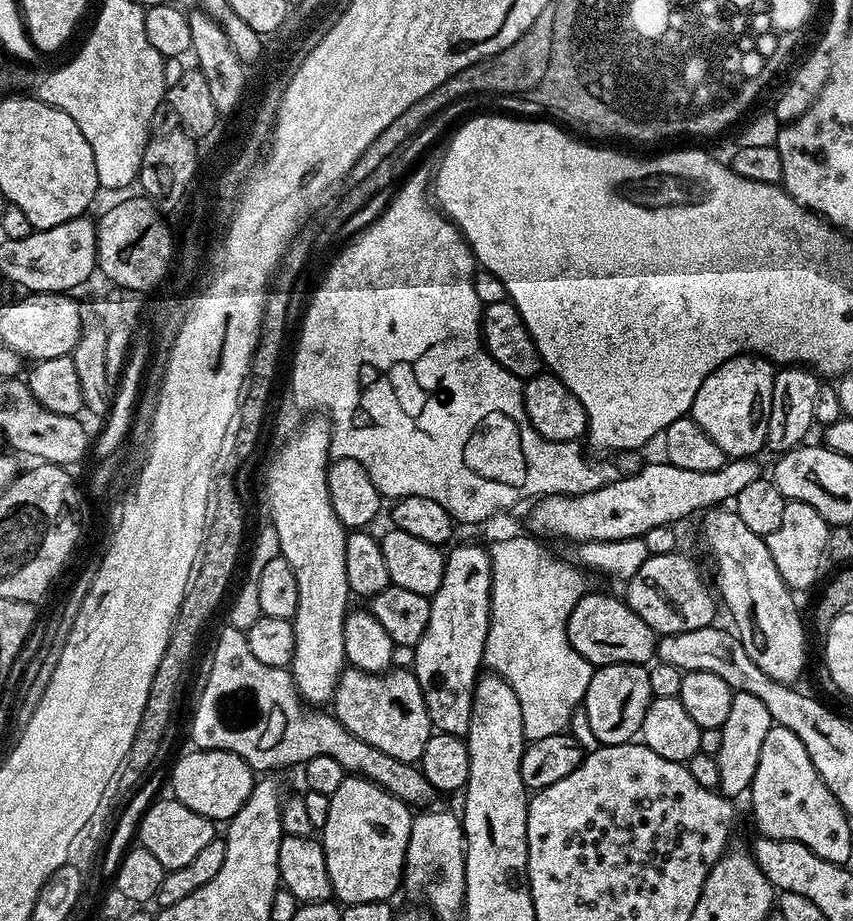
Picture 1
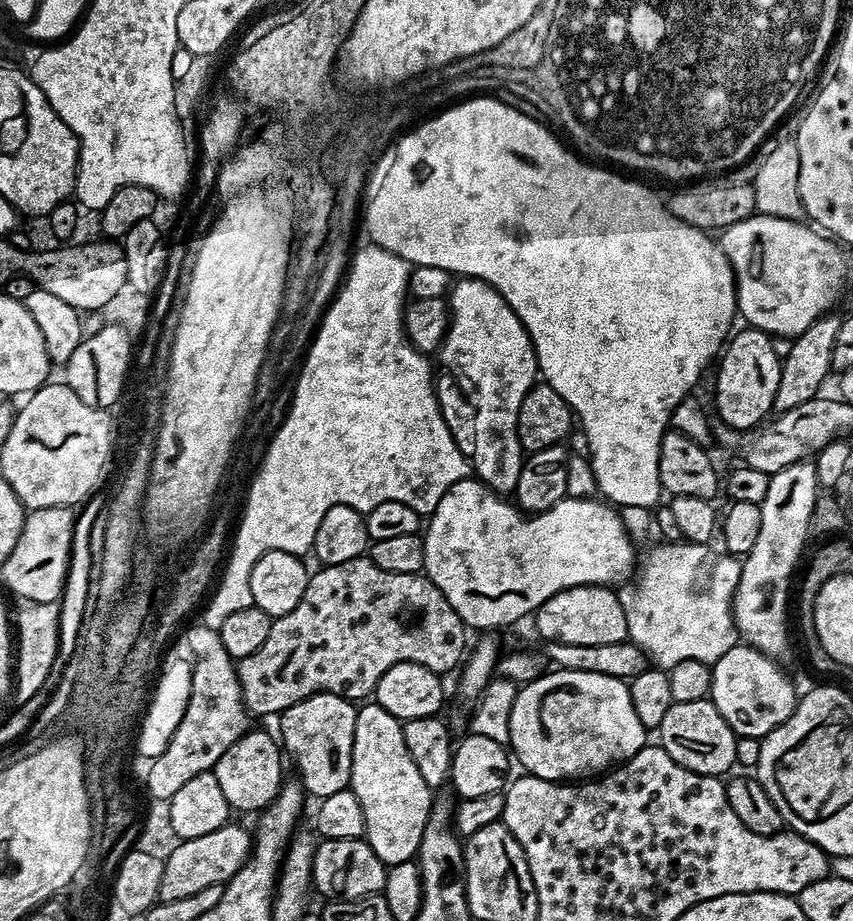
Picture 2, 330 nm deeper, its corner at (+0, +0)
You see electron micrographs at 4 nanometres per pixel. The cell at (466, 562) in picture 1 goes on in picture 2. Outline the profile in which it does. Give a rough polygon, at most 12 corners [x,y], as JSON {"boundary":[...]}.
{"boundary":[[460,278],[440,364],[472,407],[475,479],[515,493],[538,380],[506,298]]}

